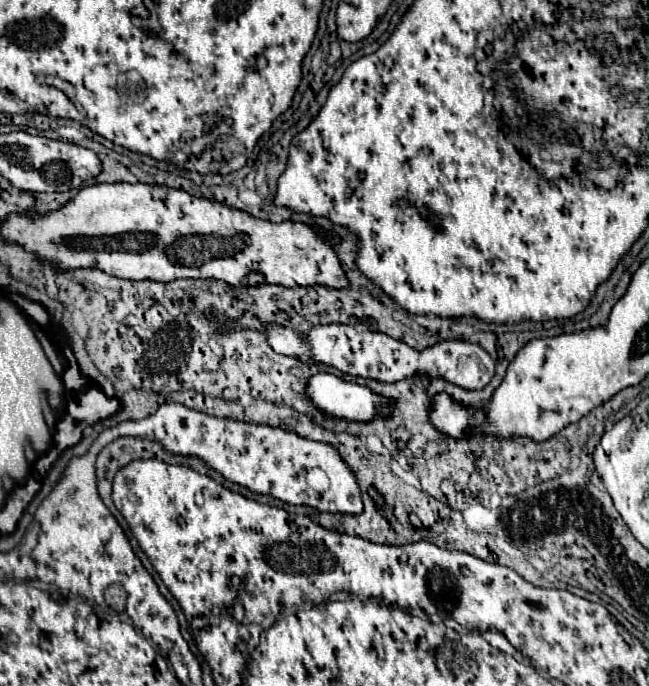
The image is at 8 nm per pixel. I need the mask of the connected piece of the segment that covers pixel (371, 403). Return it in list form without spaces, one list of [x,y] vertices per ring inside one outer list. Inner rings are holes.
[[[327,372],[313,374],[307,382],[305,394],[311,400],[311,404],[315,408],[319,408],[323,414],[327,414],[331,418],[355,420],[355,422],[371,422],[371,418],[375,418],[375,416],[389,418],[393,404],[395,404],[391,398],[385,398],[381,394],[371,392],[367,386],[361,386],[357,382],[347,382],[343,378],[337,378],[335,374],[327,374]]]

